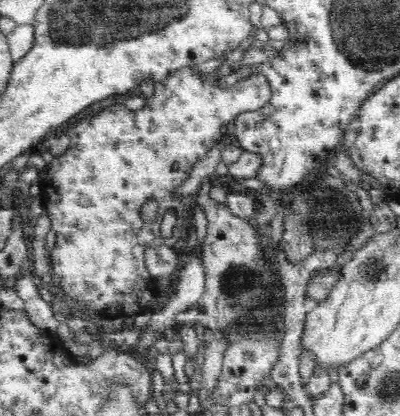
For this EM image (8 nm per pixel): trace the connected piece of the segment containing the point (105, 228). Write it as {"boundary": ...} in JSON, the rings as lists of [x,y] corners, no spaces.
{"boundary":[[[187,64],[185,67],[180,67],[177,71],[171,72],[162,80],[154,82],[154,93],[152,97],[146,98],[146,102],[141,109],[128,110],[123,103],[121,105],[113,105],[113,107],[101,111],[99,115],[83,119],[75,127],[69,128],[67,135],[70,138],[70,144],[66,152],[62,156],[59,155],[59,157],[47,157],[48,164],[45,167],[45,175],[41,177],[41,181],[38,184],[43,199],[42,205],[52,221],[53,231],[57,235],[56,244],[49,255],[53,276],[55,282],[61,285],[65,295],[83,304],[89,302],[95,317],[101,317],[101,319],[137,315],[147,310],[149,300],[153,296],[157,296],[158,293],[155,285],[150,283],[154,277],[146,268],[145,250],[148,247],[157,247],[158,245],[173,247],[179,240],[181,226],[186,217],[187,207],[182,200],[172,197],[173,190],[191,175],[193,167],[205,157],[213,143],[222,139],[222,131],[225,130],[226,124],[233,122],[241,113],[255,112],[256,110],[262,111],[271,96],[271,84],[264,75],[249,73],[248,76],[243,76],[239,82],[235,82],[233,87],[223,89],[217,84],[216,79],[199,73],[197,64]]]}

